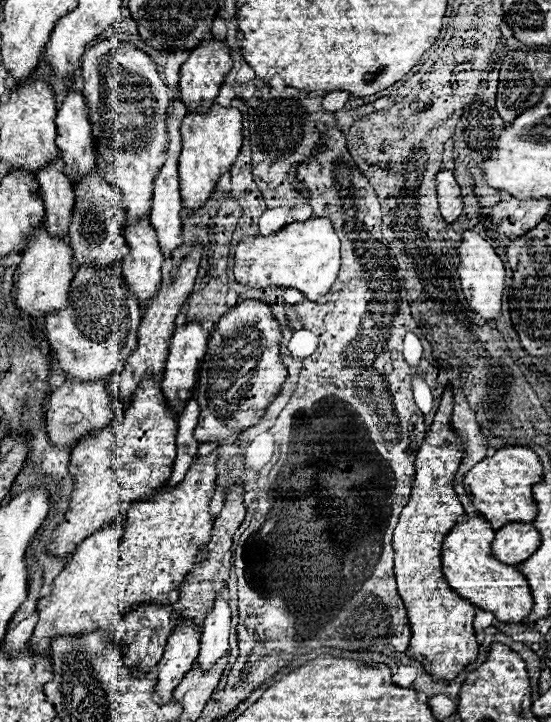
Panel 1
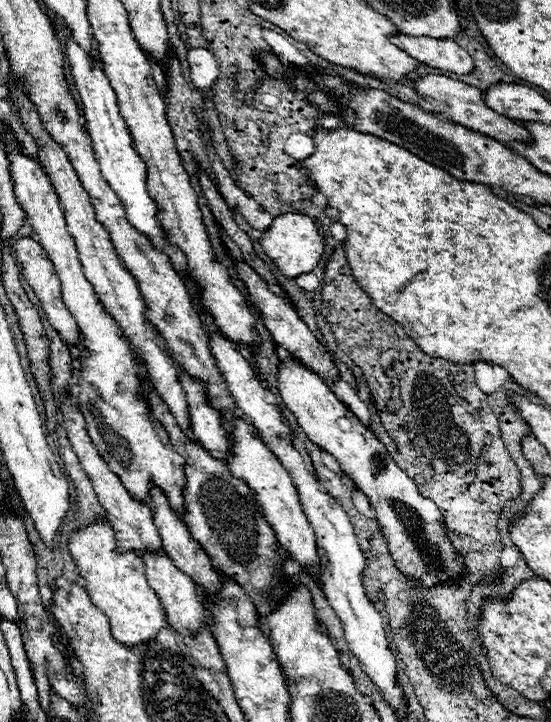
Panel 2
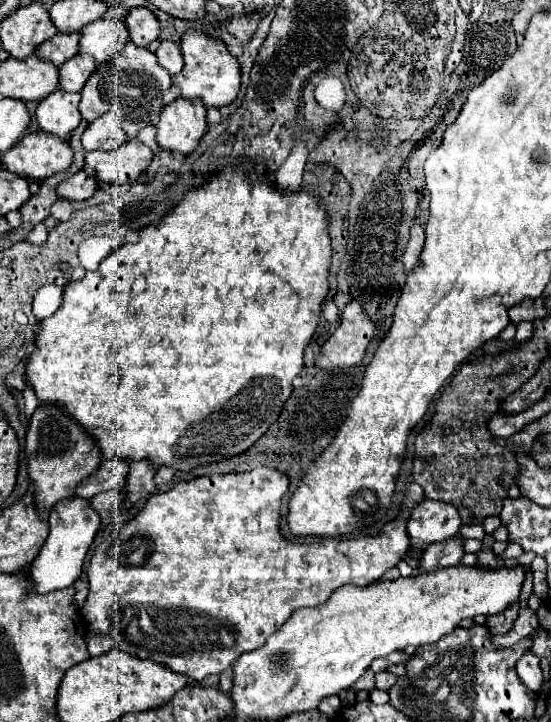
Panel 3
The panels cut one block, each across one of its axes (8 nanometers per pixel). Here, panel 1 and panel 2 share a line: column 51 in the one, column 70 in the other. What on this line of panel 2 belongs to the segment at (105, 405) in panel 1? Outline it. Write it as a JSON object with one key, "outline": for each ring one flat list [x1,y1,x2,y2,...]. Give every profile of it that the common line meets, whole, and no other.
{"outline":[[70,396,62,398,62,426,68,432,68,440,72,442,72,448,78,454,78,460,80,460,82,468,86,470,86,474,92,480,92,488,94,488,94,492,98,496,98,502,102,504,102,508,108,514,108,522,112,524,114,534,116,534,118,552,126,554,126,552,132,550,132,552,138,552,138,554,144,554,144,552,154,552,156,554,158,550,162,550,162,540,160,540,158,528,154,526,152,510,146,504,140,504,140,502,132,500,130,494,128,494,128,490,118,480,118,476,114,472,110,472,110,468,106,466,106,462,98,456,96,448,92,446,92,442,90,442,90,438,86,434,84,418,82,418,78,406,72,406,72,398]]}

